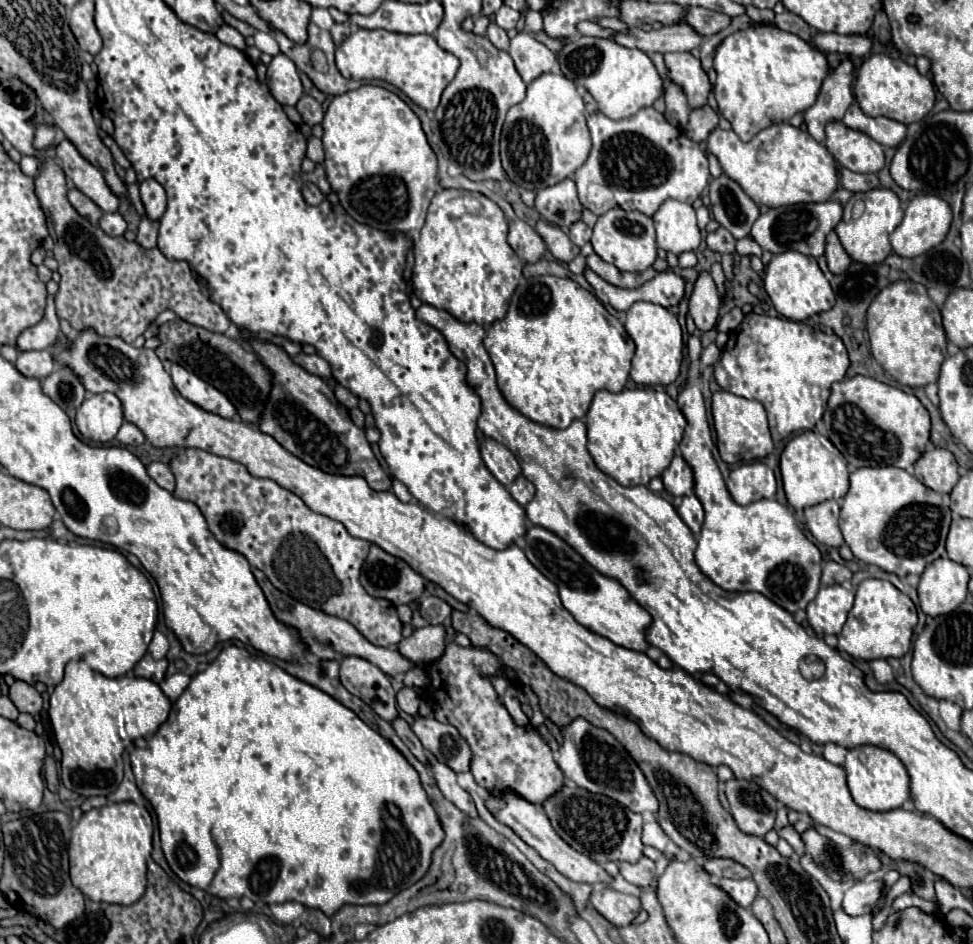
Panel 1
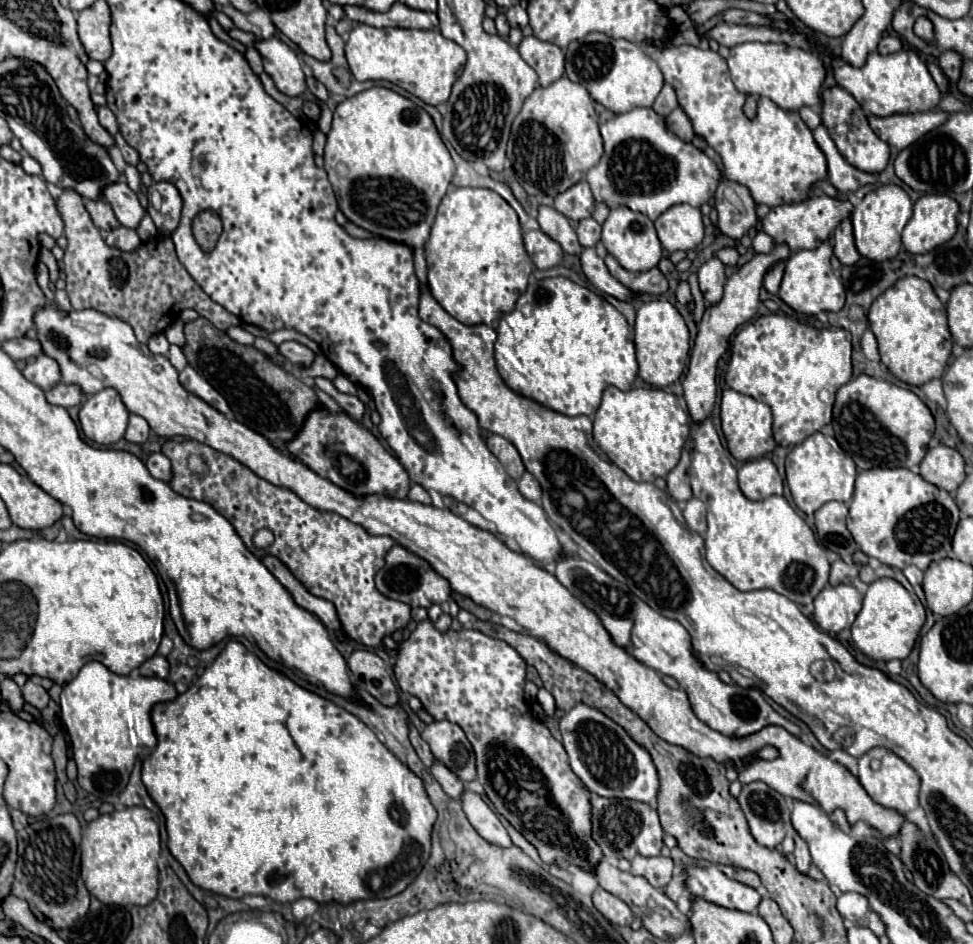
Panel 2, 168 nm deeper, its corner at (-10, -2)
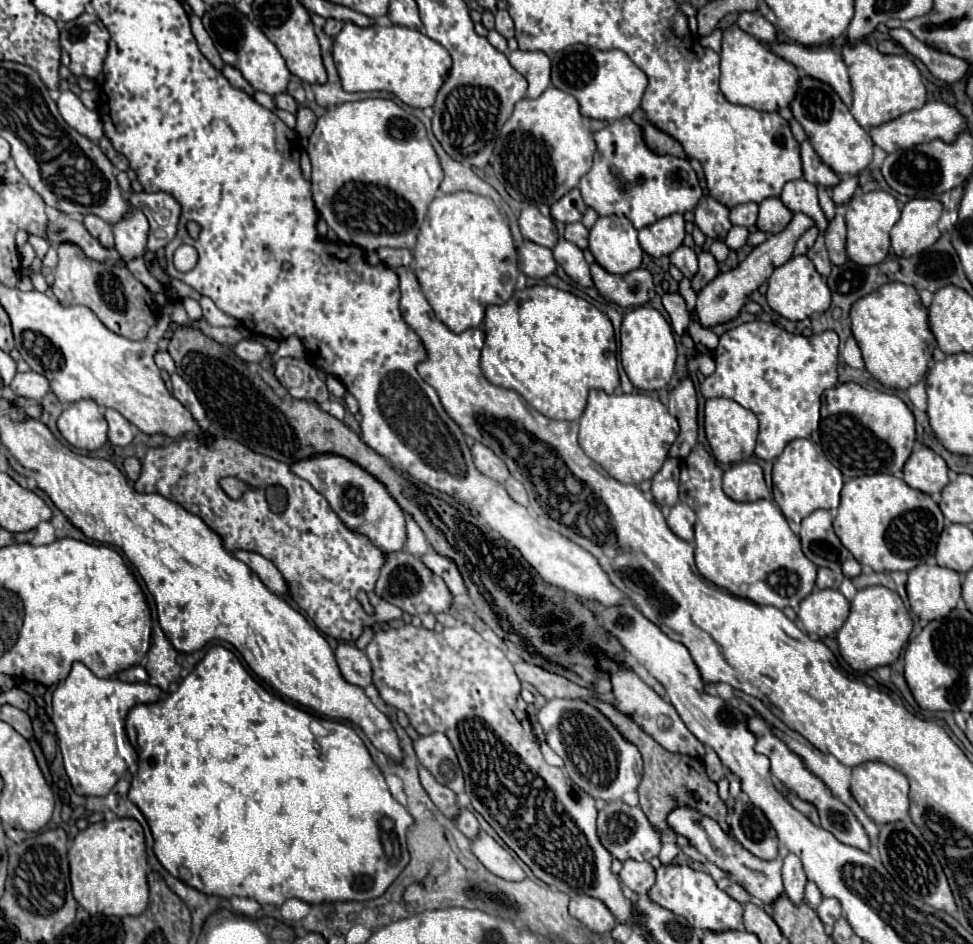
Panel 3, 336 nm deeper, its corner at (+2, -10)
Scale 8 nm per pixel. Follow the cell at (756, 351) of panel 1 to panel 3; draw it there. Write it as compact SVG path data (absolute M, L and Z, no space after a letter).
M745 322L719 338L717 370L701 384L705 398L731 398L759 418L755 454L775 460L791 440L809 438L819 428L819 406L825 390L837 384L839 336L833 330L809 338L791 334L775 324Z

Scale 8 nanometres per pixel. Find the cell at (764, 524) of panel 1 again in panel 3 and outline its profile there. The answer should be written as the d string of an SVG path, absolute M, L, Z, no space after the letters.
M697 444L691 454L681 462L681 478L679 478L679 500L691 506L697 514L695 522L695 562L699 572L711 580L715 586L739 596L747 598L755 604L769 604L779 610L791 606L793 610L799 608L801 600L809 596L815 588L817 566L803 554L799 536L795 536L779 512L775 502L771 500L757 500L757 502L735 502L731 500L721 488L723 470L719 468L717 460Z

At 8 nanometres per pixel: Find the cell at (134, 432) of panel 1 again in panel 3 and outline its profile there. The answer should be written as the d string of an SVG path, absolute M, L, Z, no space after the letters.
M105 410L105 418L109 424L109 442L115 446L129 446L133 440L133 426L125 420L117 410Z

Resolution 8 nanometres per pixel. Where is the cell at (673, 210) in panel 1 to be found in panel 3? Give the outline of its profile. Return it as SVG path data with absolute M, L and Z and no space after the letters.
M681 214L665 216L655 224L639 230L639 244L643 252L653 258L669 256L683 244L683 238L685 238L685 220Z

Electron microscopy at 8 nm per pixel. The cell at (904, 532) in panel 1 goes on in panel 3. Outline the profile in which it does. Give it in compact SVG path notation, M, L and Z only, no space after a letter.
M873 474L873 476L861 476L851 478L845 482L841 490L841 504L837 510L837 516L833 520L835 534L839 536L841 544L853 554L853 558L859 564L871 566L875 572L909 572L919 564L935 564L935 546L937 538L943 530L943 514L939 506L929 500L929 494L923 494L919 490L909 488L903 480L891 476L891 474Z

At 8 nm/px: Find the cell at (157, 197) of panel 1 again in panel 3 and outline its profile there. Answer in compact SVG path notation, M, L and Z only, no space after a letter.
M139 192L131 194L129 204L141 210L149 220L149 240L147 252L159 252L177 232L181 206L177 200L165 192Z

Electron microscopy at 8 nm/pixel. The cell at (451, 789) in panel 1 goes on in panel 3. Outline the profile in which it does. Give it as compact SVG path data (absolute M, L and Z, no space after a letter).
M479 830L477 838L471 840L471 852L477 856L477 860L495 876L503 880L521 880L525 878L525 872L519 868L519 864L513 860L513 856L501 848L487 832Z

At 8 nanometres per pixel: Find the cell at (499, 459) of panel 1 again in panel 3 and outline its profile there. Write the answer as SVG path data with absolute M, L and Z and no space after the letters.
M475 442L471 448L471 454L473 454L473 462L475 462L477 470L481 470L485 476L489 476L501 484L509 478L509 468L505 466L505 462L487 446Z

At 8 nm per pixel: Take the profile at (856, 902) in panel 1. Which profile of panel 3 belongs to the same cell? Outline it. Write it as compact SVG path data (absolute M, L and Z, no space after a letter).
M823 898L823 904L819 904L817 914L825 928L833 928L833 924L843 916L841 902L837 902L837 898Z

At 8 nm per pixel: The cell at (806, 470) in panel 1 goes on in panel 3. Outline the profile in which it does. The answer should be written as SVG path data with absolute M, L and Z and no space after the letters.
M805 438L789 442L789 446L785 446L783 454L773 464L773 498L785 518L797 524L813 510L835 510L839 506L841 486L843 474L832 464L819 444Z

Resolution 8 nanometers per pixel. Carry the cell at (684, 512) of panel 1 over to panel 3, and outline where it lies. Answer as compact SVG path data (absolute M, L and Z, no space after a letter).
M675 504L671 508L671 514L667 518L667 524L669 528L679 536L683 538L685 542L693 544L693 524L695 524L695 512L687 506L687 504Z

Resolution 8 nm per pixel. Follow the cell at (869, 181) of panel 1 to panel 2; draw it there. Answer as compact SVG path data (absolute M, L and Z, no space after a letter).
M819 126L813 130L815 142L821 148L821 152L827 158L827 180L843 194L847 192L855 192L857 188L865 186L865 184L873 184L877 182L877 178L869 172L857 170L855 166L851 166L837 150L837 146L833 144L829 132L825 126Z

